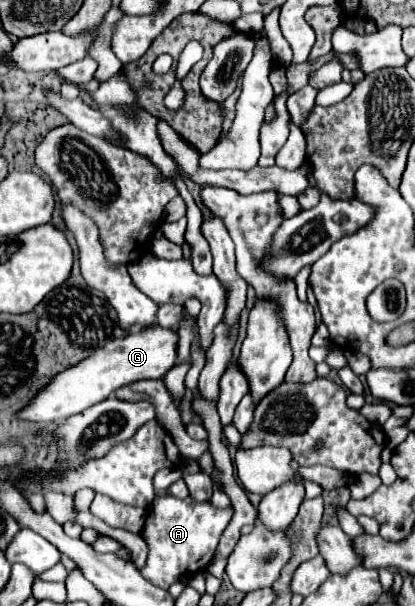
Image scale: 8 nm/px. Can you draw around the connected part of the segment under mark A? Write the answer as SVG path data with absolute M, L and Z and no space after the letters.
M163 468L155 474L155 500L153 506L147 510L147 520L141 530L141 538L149 546L147 564L141 568L143 578L153 582L155 586L169 590L171 584L179 582L183 574L189 570L207 568L211 558L215 556L219 538L227 528L233 508L215 508L211 502L197 502L193 498L179 500L169 492L169 486L177 480L179 470Z

